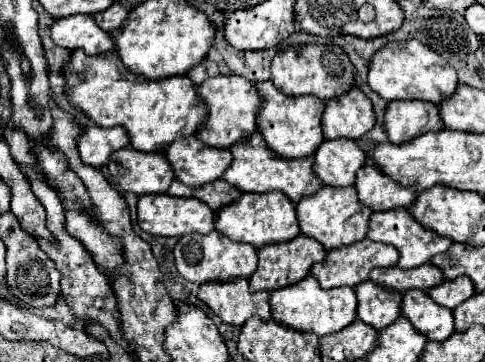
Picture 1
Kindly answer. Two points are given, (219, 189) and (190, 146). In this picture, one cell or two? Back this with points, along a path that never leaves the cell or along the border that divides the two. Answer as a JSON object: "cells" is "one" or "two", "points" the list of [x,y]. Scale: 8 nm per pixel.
{"cells":"two","points":[[175,179],[180,180],[180,182],[183,182],[188,186],[198,187],[203,186],[208,182],[218,180],[218,178],[222,177]]}

